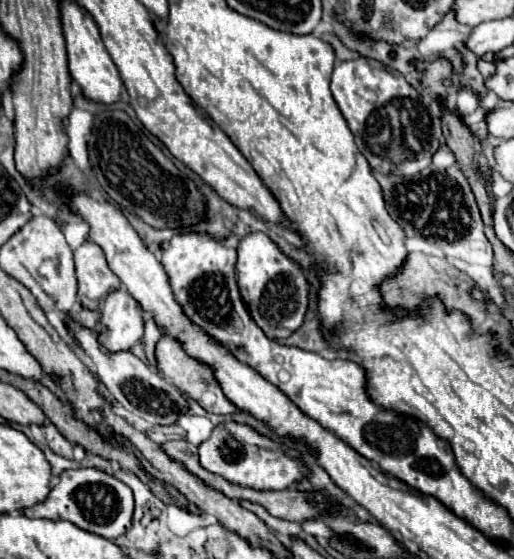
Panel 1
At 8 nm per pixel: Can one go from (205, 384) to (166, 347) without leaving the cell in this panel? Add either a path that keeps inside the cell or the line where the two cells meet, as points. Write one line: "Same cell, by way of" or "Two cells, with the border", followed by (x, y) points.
Same cell, by way of (180, 376)

